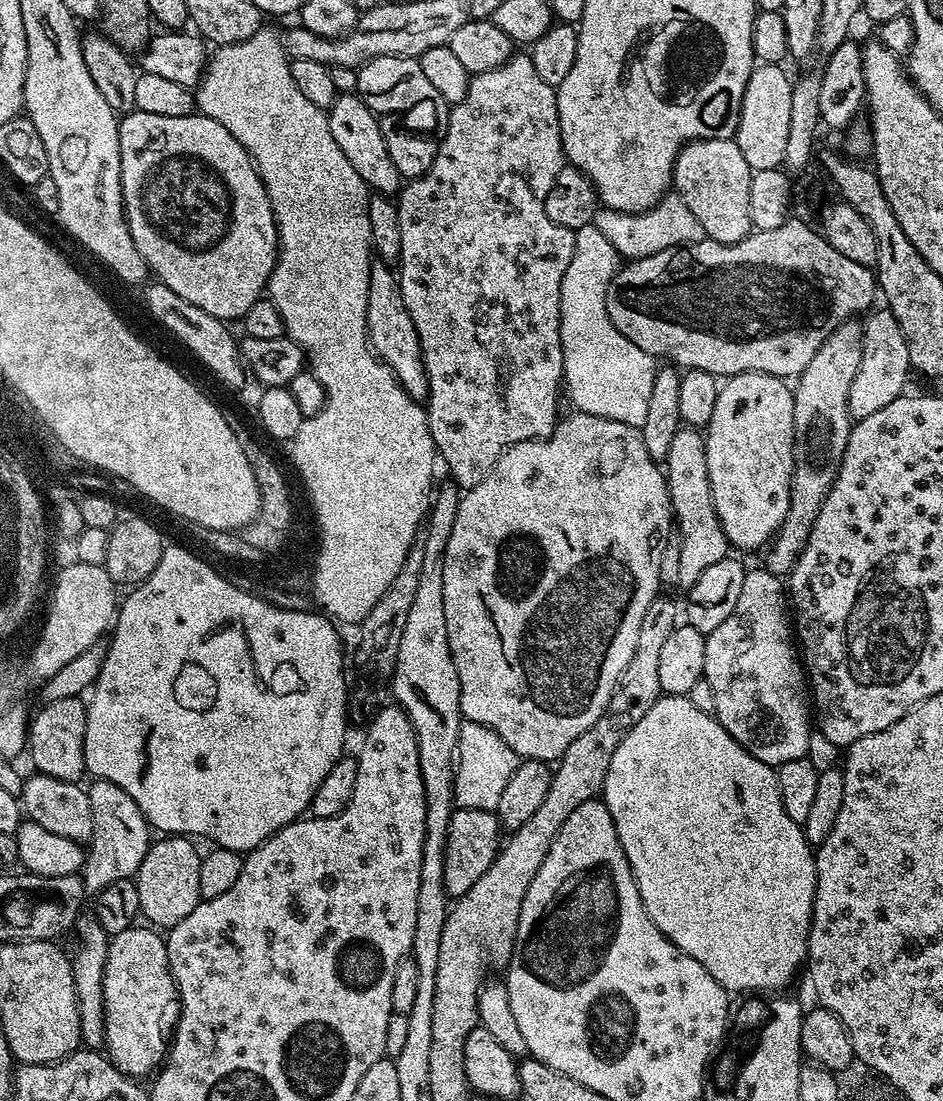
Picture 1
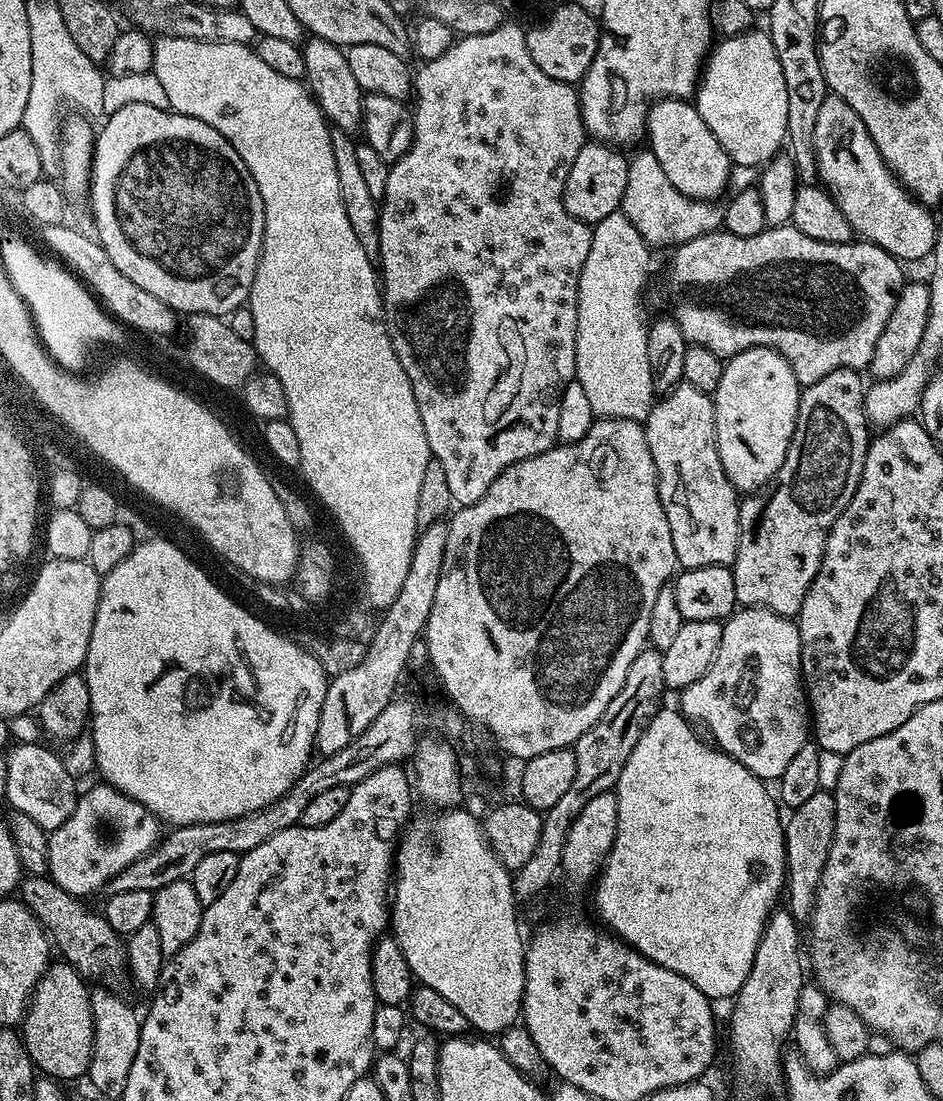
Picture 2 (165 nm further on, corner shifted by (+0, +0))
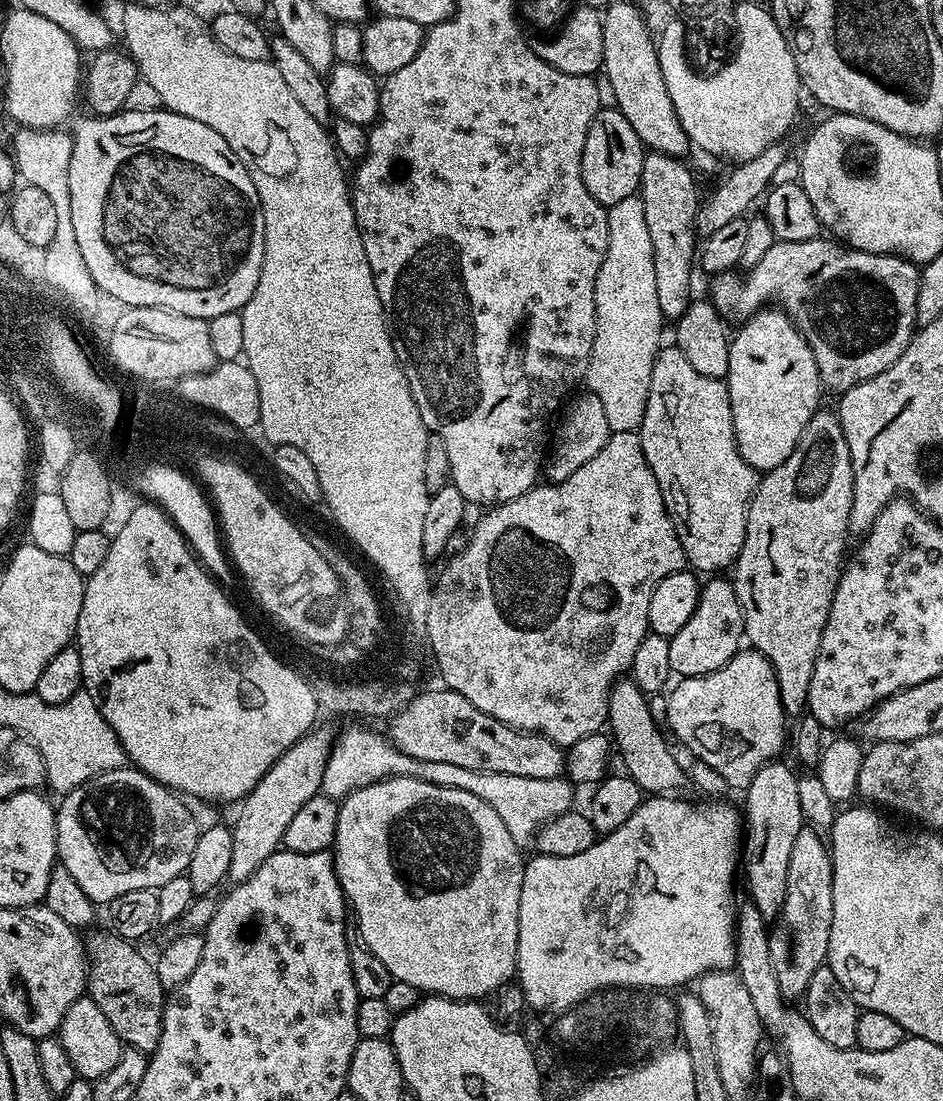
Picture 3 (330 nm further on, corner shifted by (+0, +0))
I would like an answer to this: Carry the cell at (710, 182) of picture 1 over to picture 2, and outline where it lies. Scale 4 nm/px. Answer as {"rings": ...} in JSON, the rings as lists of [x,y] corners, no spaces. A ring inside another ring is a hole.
{"rings":[[[657,100],[648,109],[646,125],[646,144],[651,148],[654,158],[662,162],[666,178],[679,192],[692,200],[719,201],[728,175],[734,171],[731,158],[722,150],[718,138],[710,134],[710,126],[702,122],[695,103],[688,100]]]}

